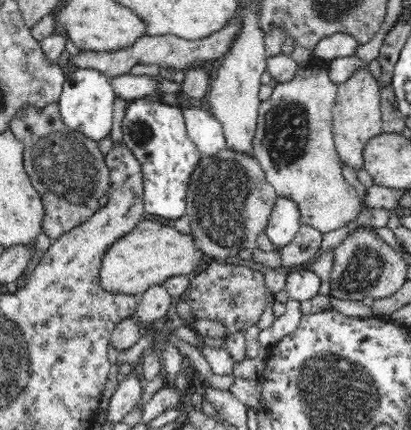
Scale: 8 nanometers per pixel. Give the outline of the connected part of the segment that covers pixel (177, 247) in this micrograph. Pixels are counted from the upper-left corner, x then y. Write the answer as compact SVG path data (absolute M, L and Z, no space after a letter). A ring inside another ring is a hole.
M142 220L124 238L112 243L102 255L98 284L112 294L140 297L146 289L161 284L174 275L190 276L202 265L206 255L197 247L195 238L183 235L172 227Z

